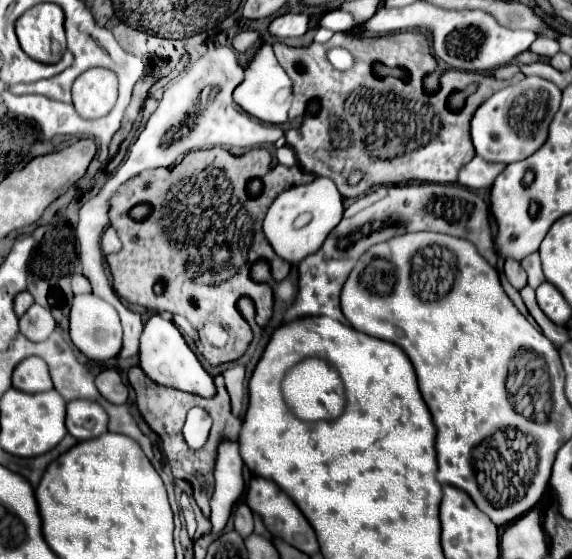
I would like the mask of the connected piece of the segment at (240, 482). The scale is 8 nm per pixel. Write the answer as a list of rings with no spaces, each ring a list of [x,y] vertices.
[[[222,439],[216,449],[216,489],[210,499],[210,523],[218,525],[218,533],[224,529],[232,505],[240,497],[240,491],[244,491],[244,479],[242,479],[242,461],[238,455],[238,443],[230,439]]]

